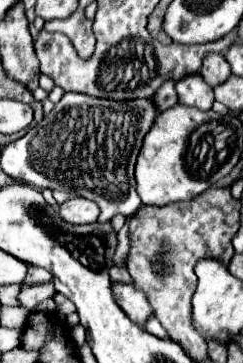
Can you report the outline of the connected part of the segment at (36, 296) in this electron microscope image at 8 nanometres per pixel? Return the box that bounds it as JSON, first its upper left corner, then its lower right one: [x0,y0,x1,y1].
[17,281,53,311]

